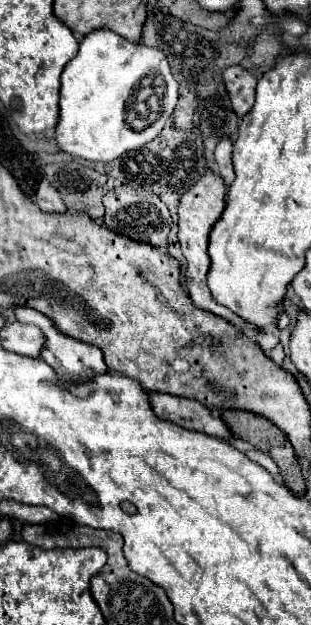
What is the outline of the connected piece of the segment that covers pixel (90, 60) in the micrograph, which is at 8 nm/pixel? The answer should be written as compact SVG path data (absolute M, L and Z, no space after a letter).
M98 28L84 36L76 58L64 66L60 82L60 120L56 126L58 144L64 152L90 162L112 162L128 154L128 150L132 152L152 142L178 106L178 82L170 72L164 52L128 42L108 28Z

